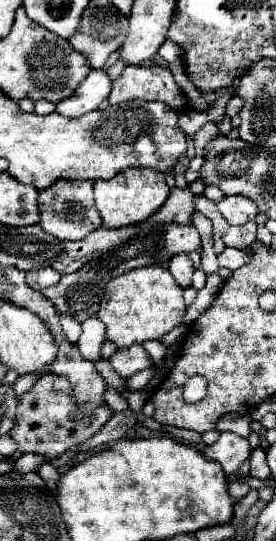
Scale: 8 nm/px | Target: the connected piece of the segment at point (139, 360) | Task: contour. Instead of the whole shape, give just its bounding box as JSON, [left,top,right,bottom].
[109,345,153,379]

